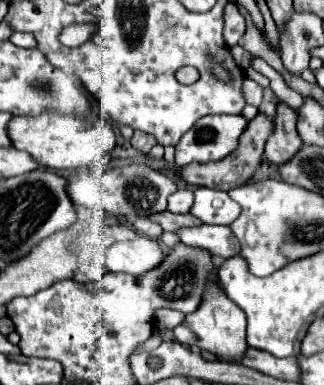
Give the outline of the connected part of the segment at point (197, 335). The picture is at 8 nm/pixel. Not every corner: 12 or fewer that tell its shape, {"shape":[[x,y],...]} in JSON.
{"shape":[[216,271],[178,343],[238,365],[248,349],[246,315]]}

